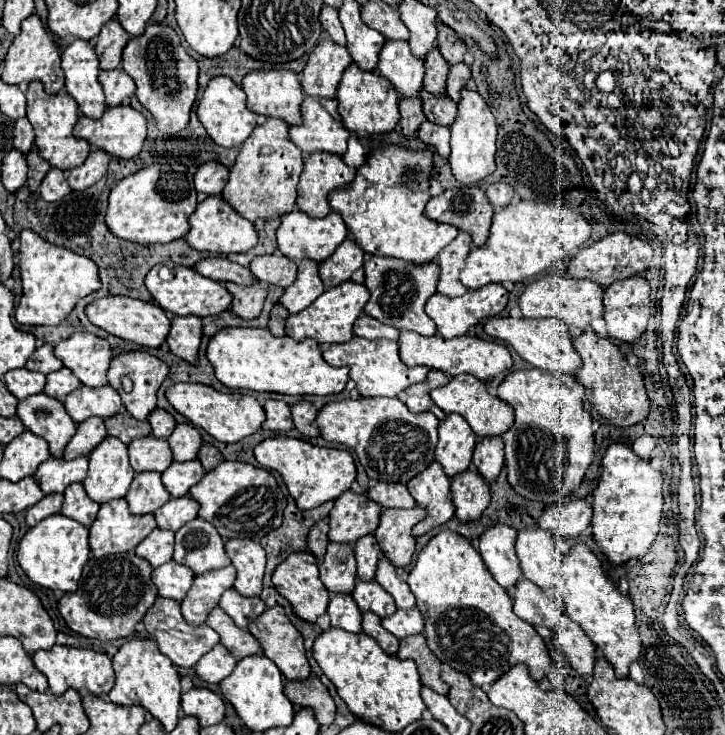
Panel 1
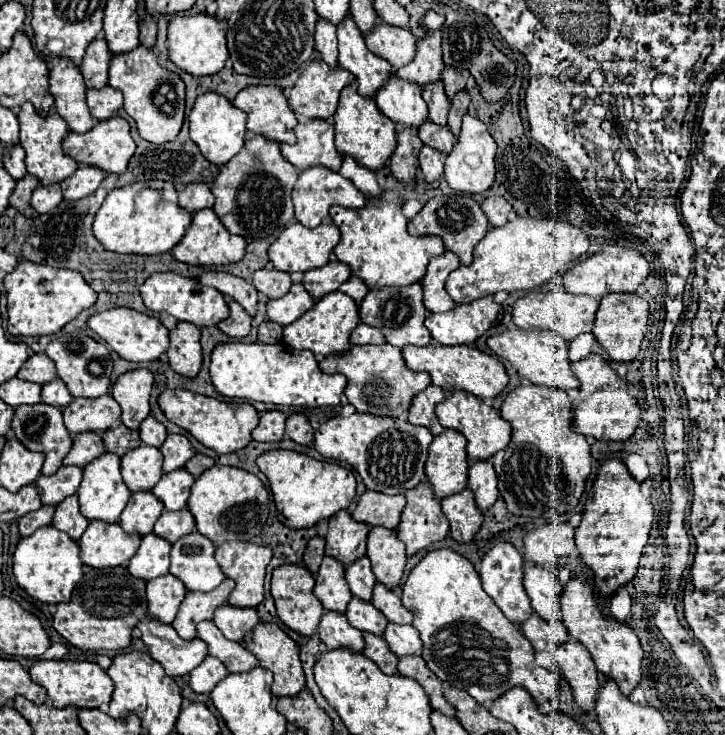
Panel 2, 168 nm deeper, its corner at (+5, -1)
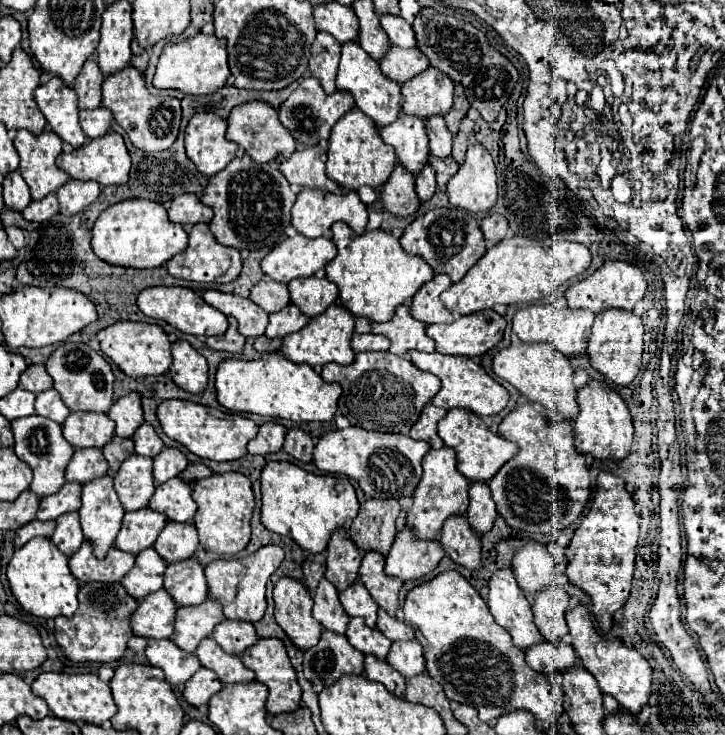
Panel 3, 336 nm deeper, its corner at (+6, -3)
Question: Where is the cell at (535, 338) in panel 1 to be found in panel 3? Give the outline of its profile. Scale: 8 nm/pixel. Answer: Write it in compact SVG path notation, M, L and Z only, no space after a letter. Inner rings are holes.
M511 344L503 348L493 358L493 372L517 388L529 402L539 402L545 406L547 414L563 414L565 420L575 420L579 414L577 390L573 386L573 368L569 358L559 354L553 346L541 344Z

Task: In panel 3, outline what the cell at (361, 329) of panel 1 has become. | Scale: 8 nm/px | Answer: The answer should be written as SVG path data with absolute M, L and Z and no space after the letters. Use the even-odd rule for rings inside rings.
M355 334L351 340L353 352L377 352L377 350L389 350L389 340L385 336L377 334Z

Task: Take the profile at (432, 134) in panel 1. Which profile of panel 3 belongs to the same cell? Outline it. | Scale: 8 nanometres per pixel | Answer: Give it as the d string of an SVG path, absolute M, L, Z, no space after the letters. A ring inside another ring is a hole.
M427 164L427 168L423 168L423 172L415 178L415 192L417 192L417 198L421 202L425 200L431 200L431 196L435 194L435 170Z

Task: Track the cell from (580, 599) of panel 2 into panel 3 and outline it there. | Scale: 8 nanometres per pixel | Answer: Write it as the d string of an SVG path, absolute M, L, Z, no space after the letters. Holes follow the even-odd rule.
M581 604L567 612L567 626L569 626L569 636L571 636L571 646L579 654L583 668L587 668L593 674L593 678L597 680L601 692L613 696L621 704L621 708L625 708L629 714L639 714L651 696L653 670L651 670L649 662L635 648L627 648L617 640L605 642L595 632L589 610Z

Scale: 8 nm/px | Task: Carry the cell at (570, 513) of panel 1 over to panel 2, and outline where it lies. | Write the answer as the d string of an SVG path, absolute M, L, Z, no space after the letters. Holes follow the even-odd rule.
M568 522L546 524L530 530L524 536L524 546L526 546L524 558L540 566L556 564L558 558L576 552L574 532L576 528L572 528Z

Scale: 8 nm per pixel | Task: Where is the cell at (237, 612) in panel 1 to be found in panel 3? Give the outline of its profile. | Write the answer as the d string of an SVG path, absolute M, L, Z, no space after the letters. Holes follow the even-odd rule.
M223 620L215 628L211 638L227 654L233 654L233 656L243 654L243 650L247 650L249 646L253 646L257 642L257 634L255 634L255 628L251 622L231 622L231 620Z

